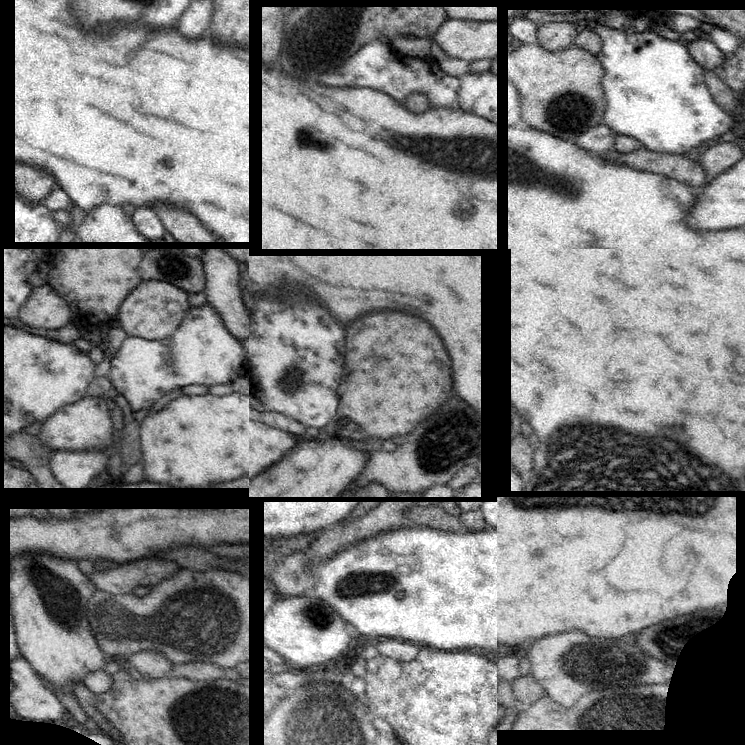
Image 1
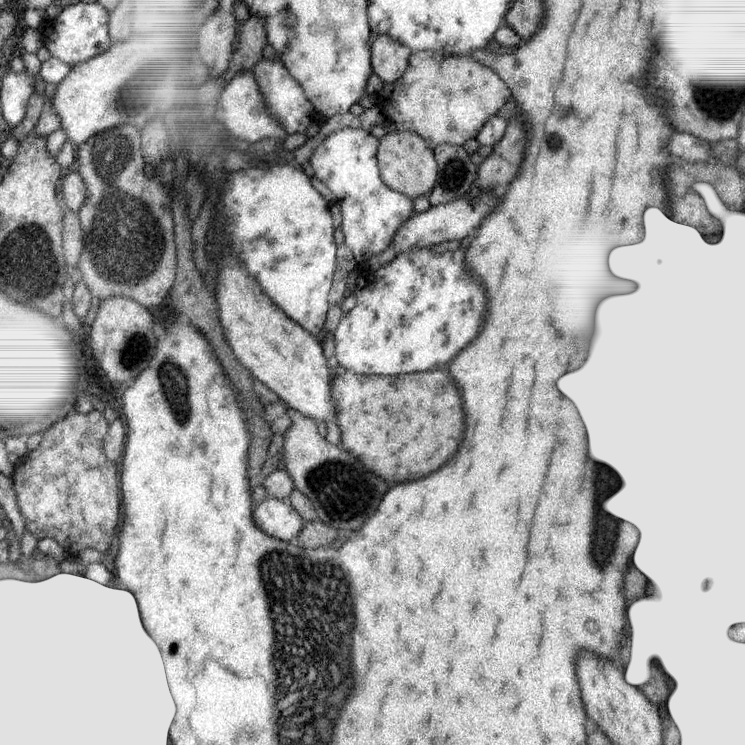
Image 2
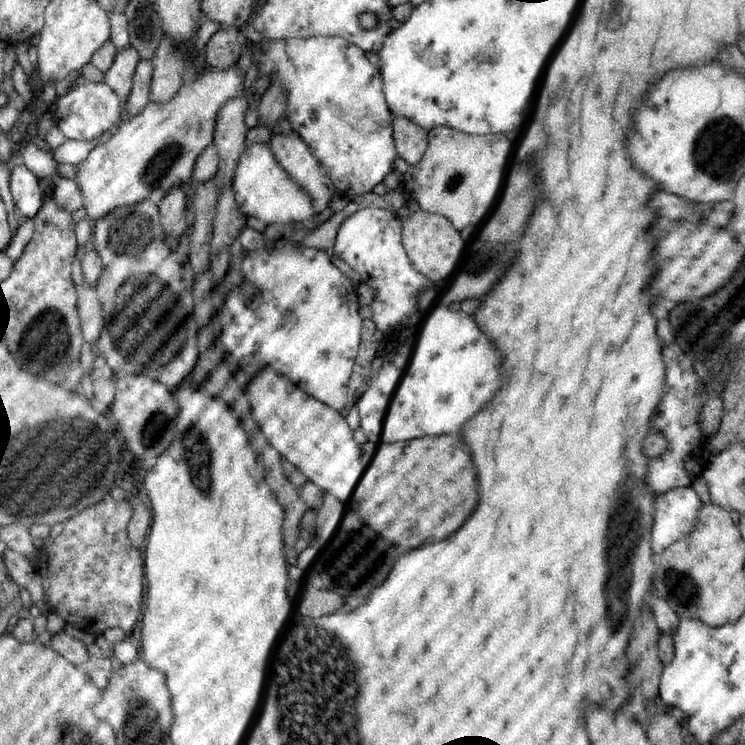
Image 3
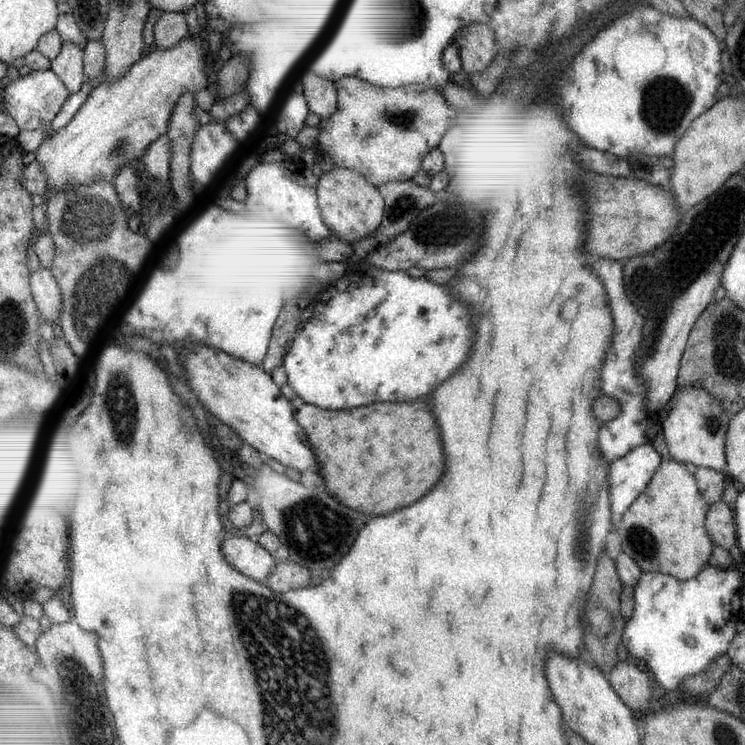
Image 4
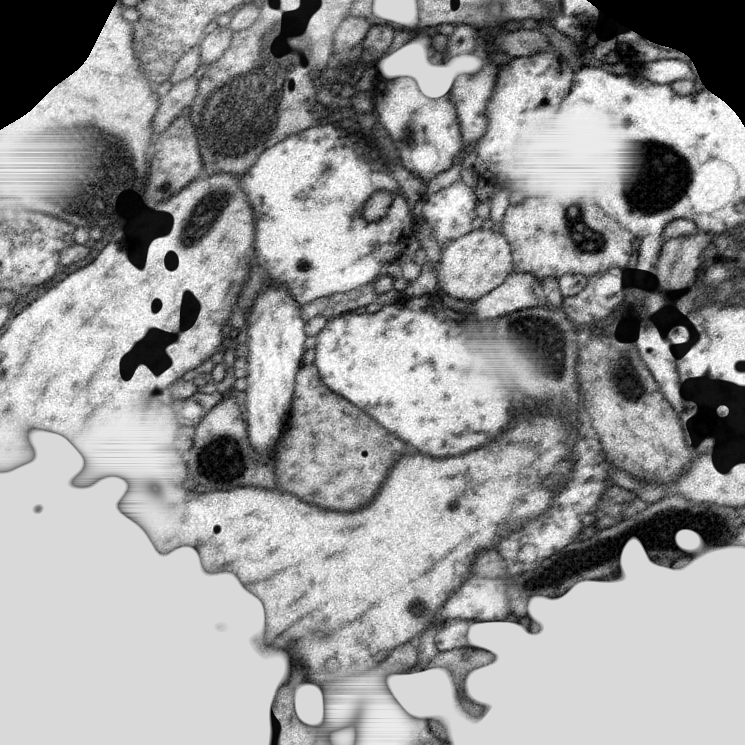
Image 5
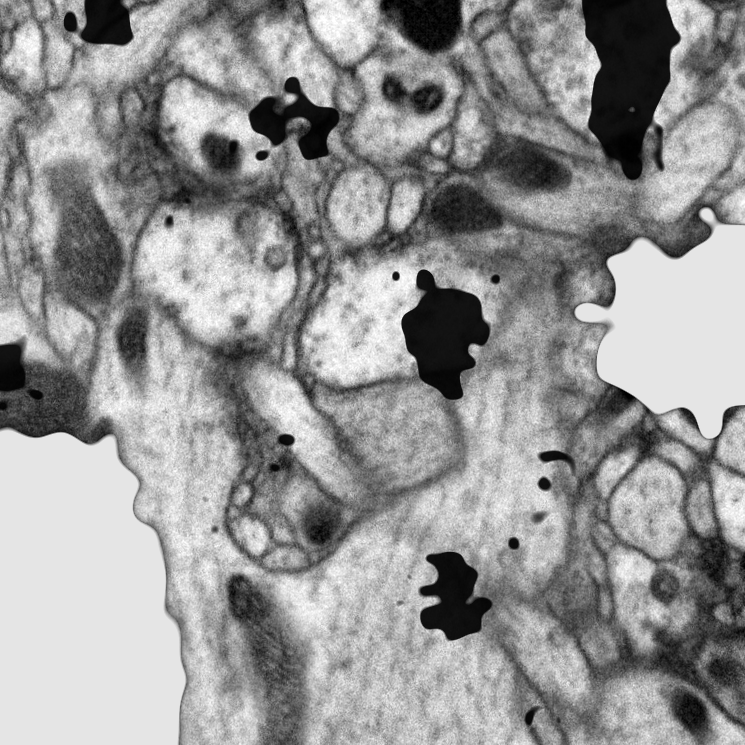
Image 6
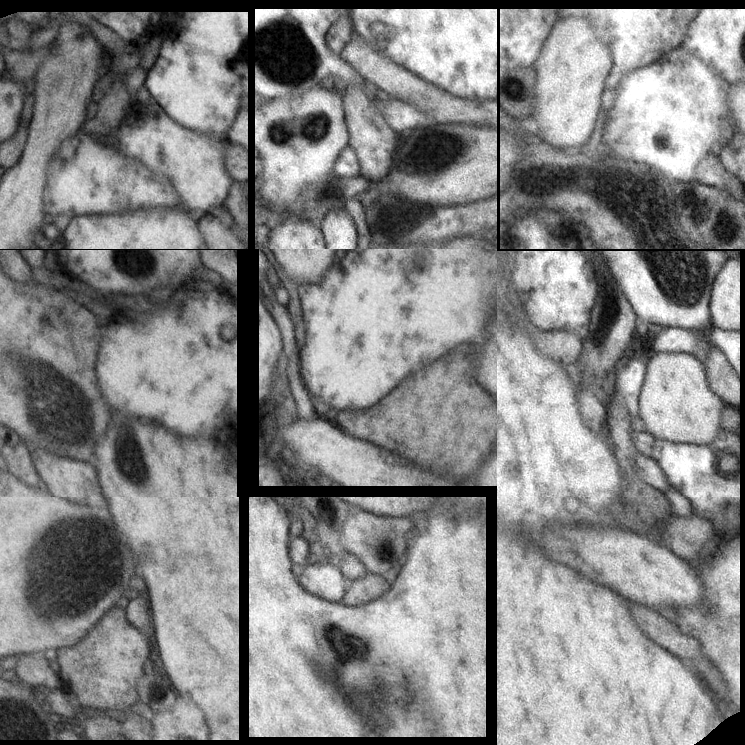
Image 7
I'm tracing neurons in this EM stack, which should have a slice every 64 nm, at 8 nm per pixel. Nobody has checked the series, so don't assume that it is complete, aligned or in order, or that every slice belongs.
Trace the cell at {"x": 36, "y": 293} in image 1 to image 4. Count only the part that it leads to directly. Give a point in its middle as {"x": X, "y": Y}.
{"x": 320, "y": 92}

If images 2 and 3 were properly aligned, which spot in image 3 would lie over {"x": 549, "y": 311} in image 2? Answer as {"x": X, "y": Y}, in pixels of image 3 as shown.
{"x": 553, "y": 374}

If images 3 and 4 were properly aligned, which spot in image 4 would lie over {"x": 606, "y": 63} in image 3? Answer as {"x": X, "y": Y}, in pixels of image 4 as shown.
{"x": 551, "y": 25}

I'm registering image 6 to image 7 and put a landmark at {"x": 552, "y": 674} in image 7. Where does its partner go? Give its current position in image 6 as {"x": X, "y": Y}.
{"x": 417, "y": 704}

